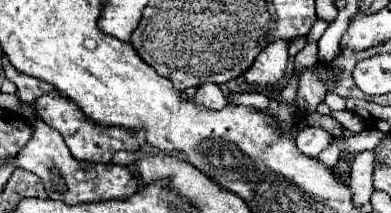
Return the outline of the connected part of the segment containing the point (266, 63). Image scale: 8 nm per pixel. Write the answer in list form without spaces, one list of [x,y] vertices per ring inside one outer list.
[[[276,40],[272,46],[266,46],[256,62],[244,72],[246,80],[256,88],[272,88],[284,76],[284,68],[288,64],[288,42]]]

